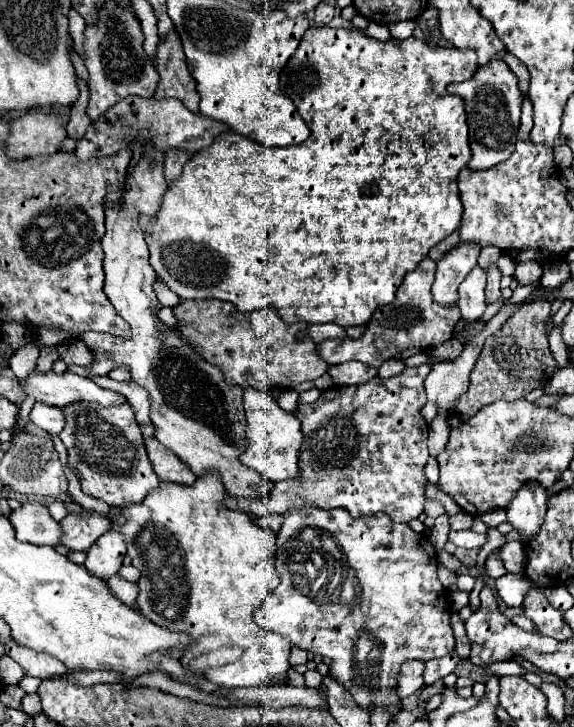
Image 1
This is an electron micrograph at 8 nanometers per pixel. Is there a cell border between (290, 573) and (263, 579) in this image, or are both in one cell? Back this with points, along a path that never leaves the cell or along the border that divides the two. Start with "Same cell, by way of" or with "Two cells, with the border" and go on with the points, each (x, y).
Two cells, with the border (276, 536), (276, 569), (280, 576), (280, 582), (275, 590), (268, 595), (268, 598), (265, 598), (257, 610), (255, 610), (254, 618)

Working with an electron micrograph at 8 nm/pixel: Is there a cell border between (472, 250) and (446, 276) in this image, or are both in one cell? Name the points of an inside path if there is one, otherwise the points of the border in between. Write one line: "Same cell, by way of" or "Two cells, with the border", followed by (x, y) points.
Same cell, by way of (469, 263), (443, 267)

